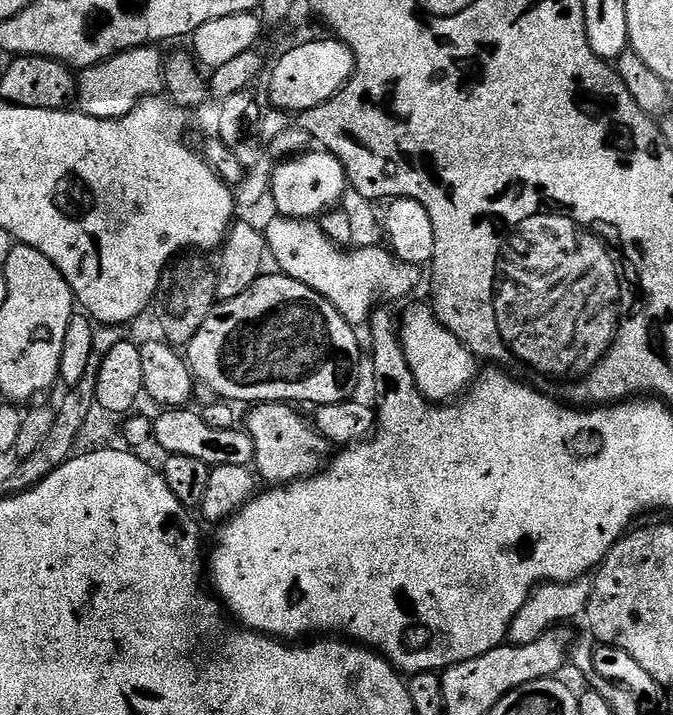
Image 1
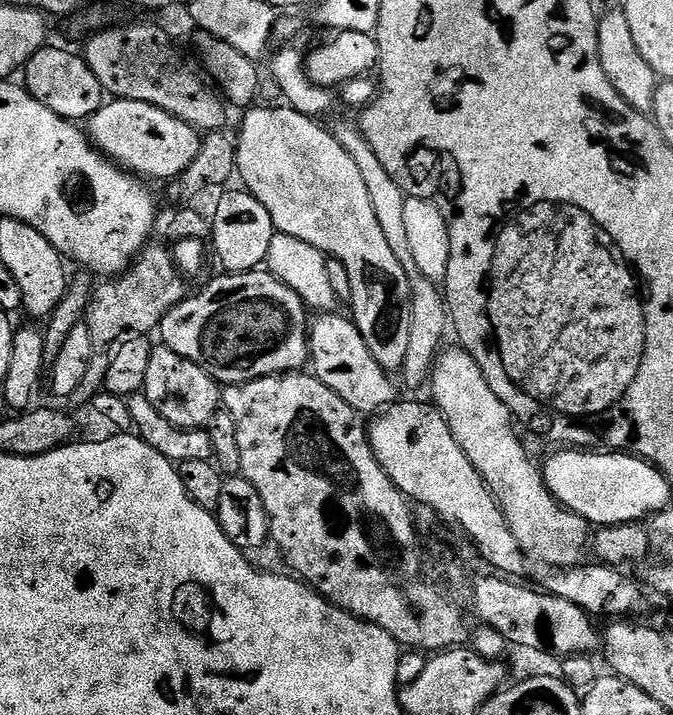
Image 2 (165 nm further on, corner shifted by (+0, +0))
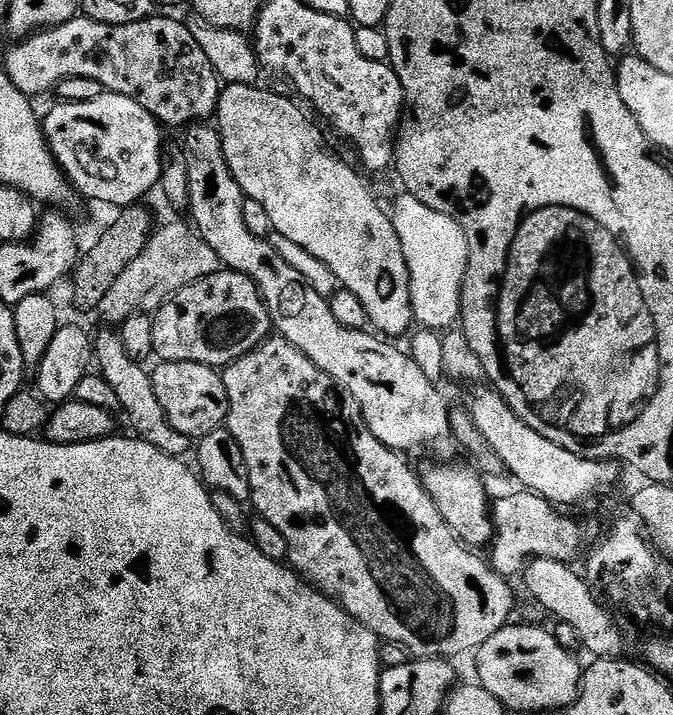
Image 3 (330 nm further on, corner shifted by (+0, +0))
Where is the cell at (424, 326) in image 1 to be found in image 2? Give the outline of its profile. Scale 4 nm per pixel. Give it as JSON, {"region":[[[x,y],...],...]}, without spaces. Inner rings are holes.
{"region":[[[459,346],[445,347],[432,368],[431,392],[431,403],[444,415],[454,434],[454,442],[462,446],[466,458],[470,458],[491,488],[492,495],[499,500],[510,530],[519,538],[520,547],[533,557],[536,555],[544,566],[575,566],[581,563],[585,559],[584,551],[587,553],[590,548],[588,521],[575,516],[552,497],[552,492],[544,485],[543,471],[532,465],[516,433],[512,411],[498,398],[498,394],[494,394],[494,390],[490,390],[472,355]]]}

